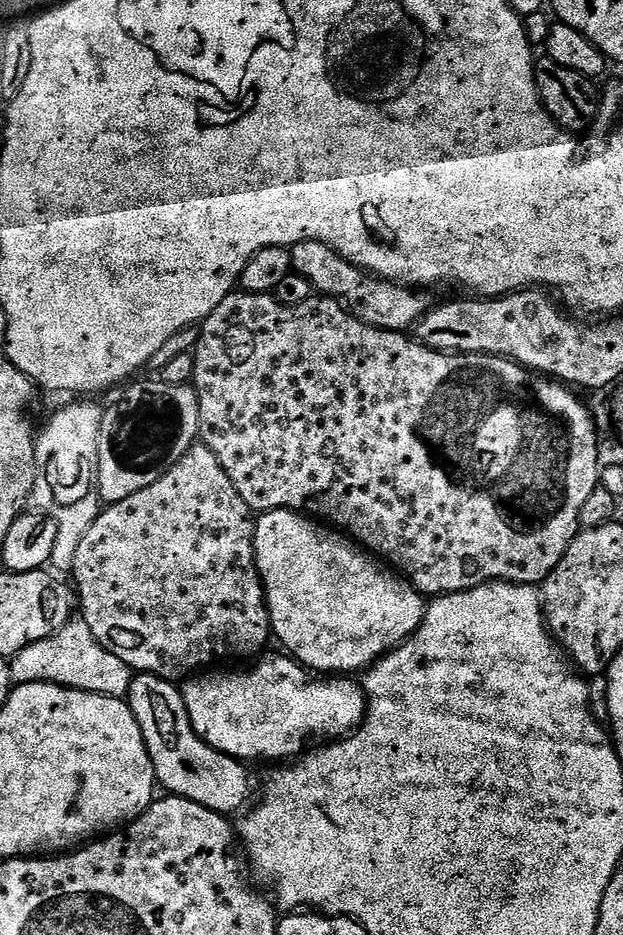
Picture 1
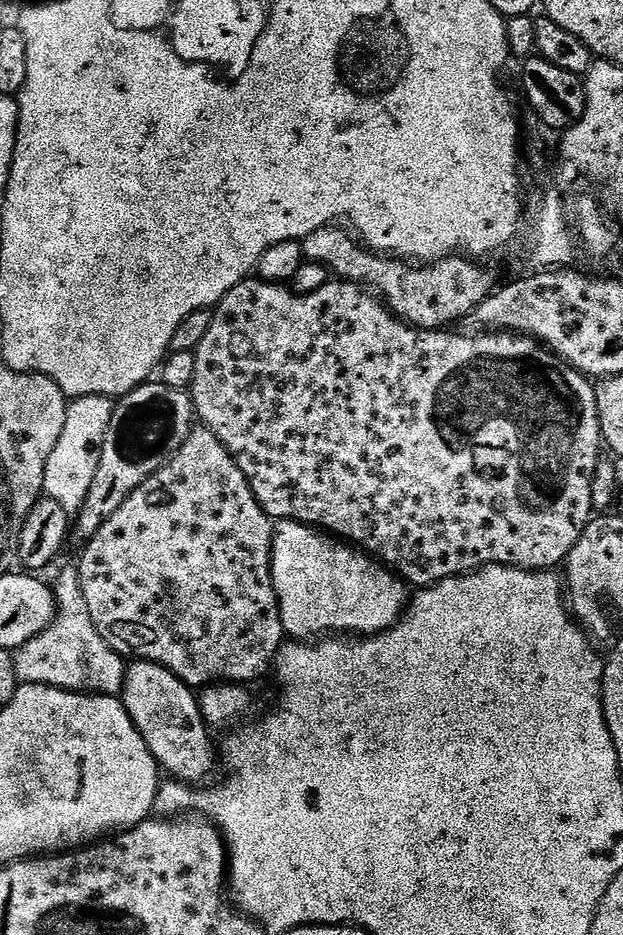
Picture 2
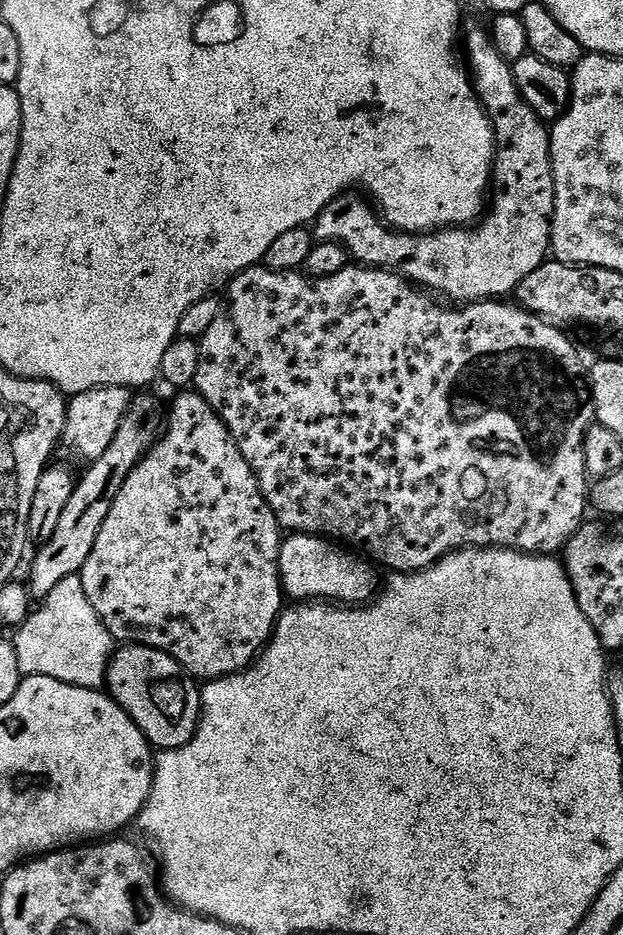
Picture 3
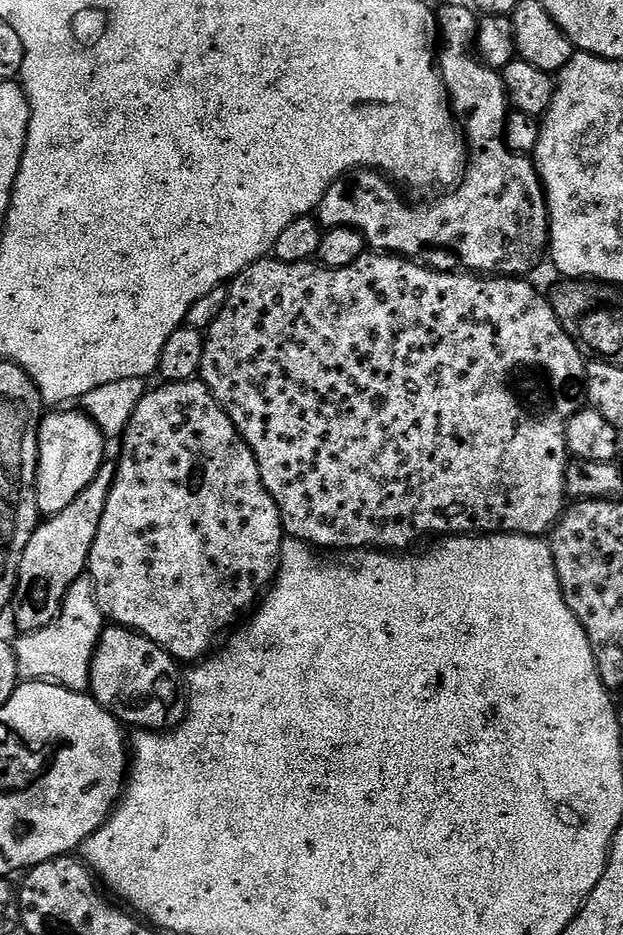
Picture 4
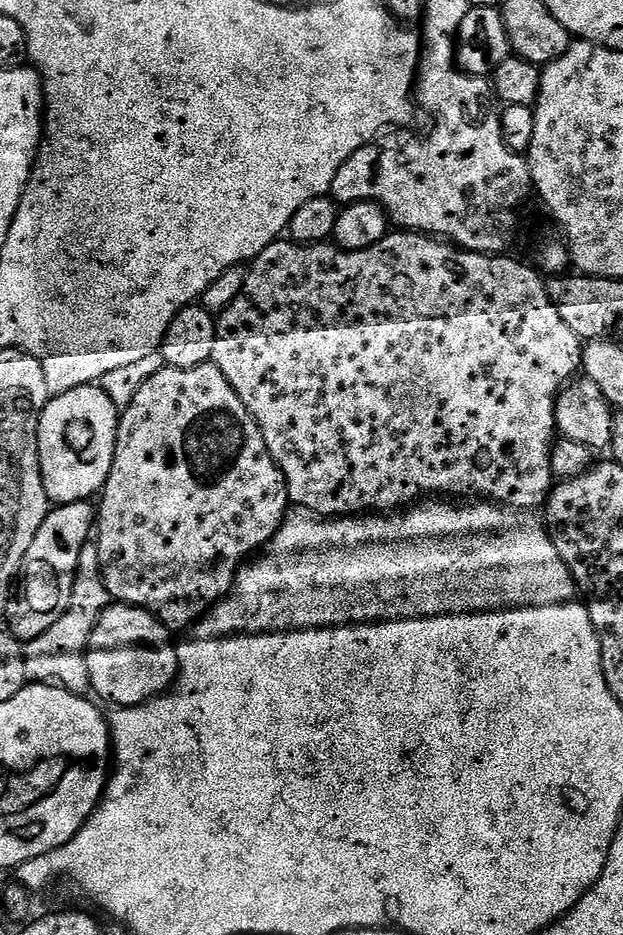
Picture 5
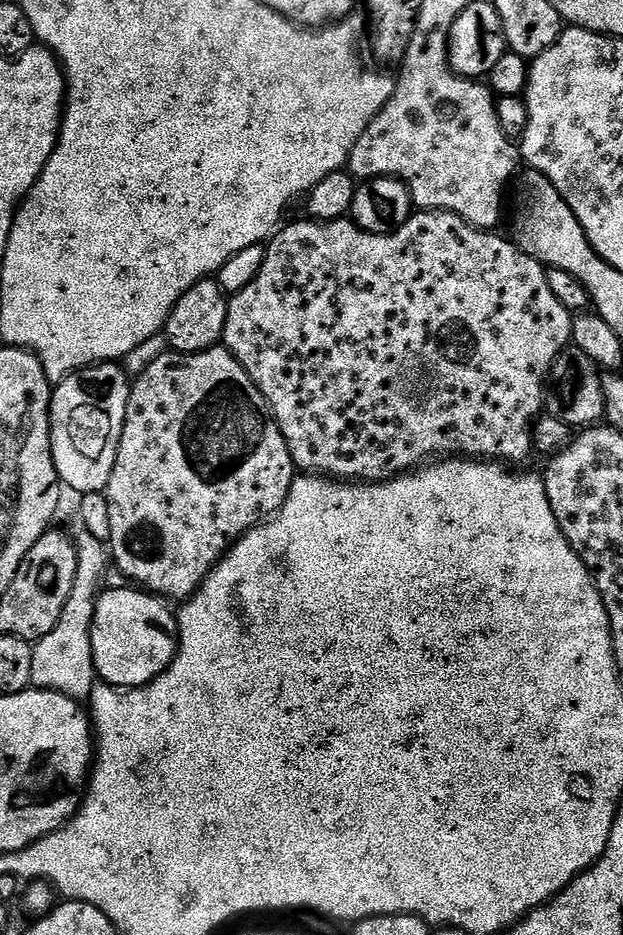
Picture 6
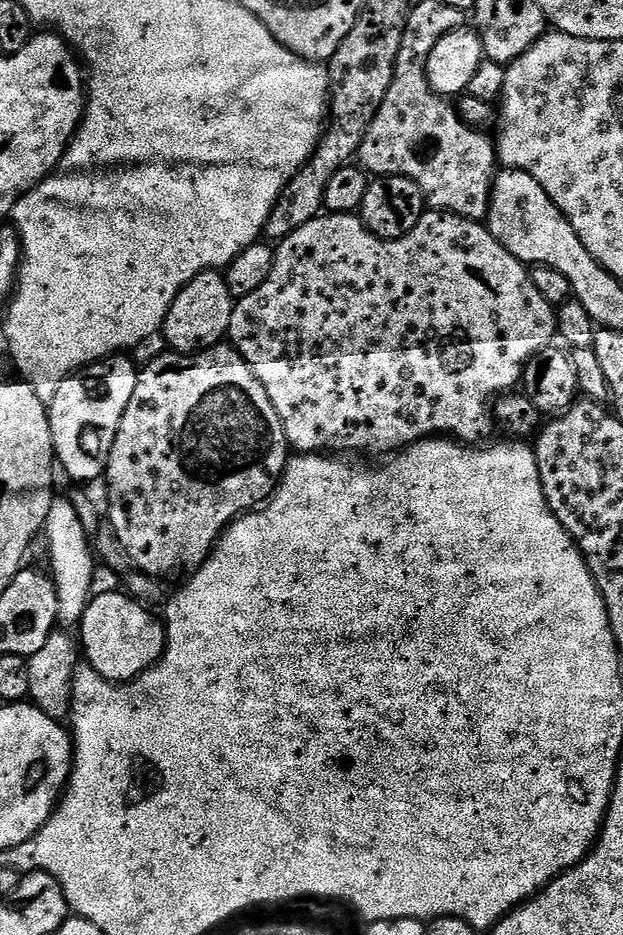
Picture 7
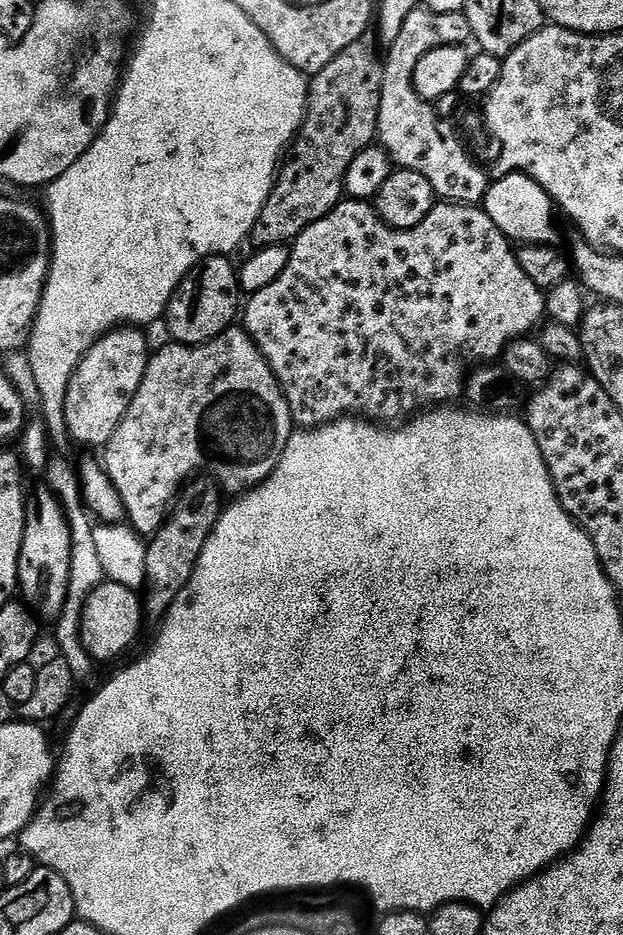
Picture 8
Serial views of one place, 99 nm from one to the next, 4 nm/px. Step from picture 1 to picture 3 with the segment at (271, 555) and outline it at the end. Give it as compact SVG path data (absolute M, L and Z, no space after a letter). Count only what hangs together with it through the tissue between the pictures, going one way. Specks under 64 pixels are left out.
M292 534L280 545L280 582L285 593L291 599L293 596L293 601L296 602L328 601L340 606L363 606L377 595L378 584L376 588L375 571L377 572L377 569L367 559L337 546L333 541L324 539L323 536Z

